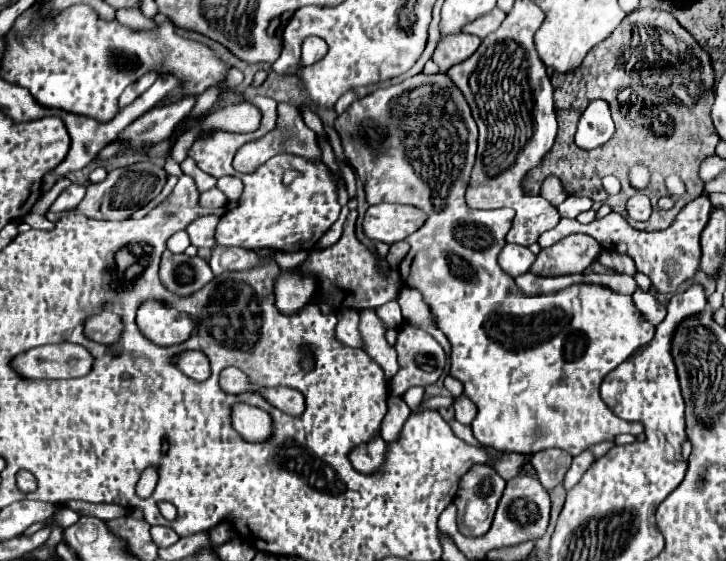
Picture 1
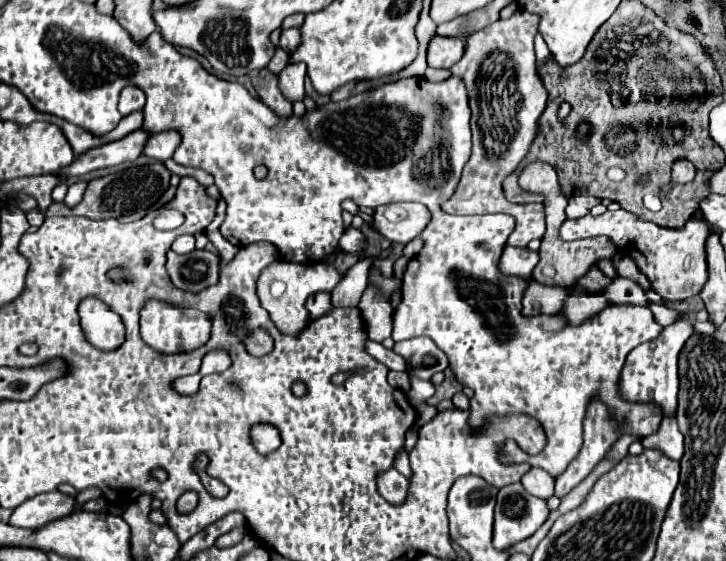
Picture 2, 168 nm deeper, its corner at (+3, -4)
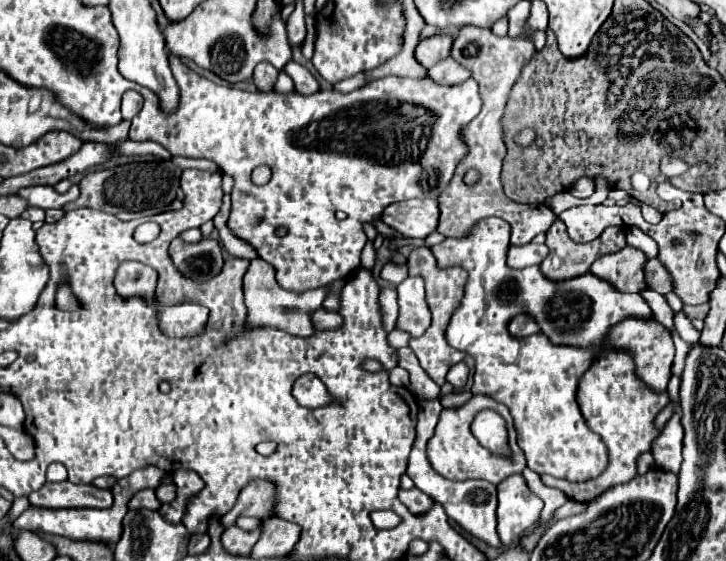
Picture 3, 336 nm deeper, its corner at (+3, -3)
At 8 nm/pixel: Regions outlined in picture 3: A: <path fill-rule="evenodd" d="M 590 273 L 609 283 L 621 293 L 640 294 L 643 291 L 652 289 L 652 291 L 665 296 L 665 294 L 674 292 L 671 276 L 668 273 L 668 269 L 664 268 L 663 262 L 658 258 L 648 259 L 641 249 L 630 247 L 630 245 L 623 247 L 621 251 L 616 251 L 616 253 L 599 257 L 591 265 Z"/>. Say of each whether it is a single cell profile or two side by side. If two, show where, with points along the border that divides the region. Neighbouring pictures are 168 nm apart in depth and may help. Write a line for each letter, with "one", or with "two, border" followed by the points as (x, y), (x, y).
A: two, border (648, 259), (644, 267), (645, 281), (648, 288)

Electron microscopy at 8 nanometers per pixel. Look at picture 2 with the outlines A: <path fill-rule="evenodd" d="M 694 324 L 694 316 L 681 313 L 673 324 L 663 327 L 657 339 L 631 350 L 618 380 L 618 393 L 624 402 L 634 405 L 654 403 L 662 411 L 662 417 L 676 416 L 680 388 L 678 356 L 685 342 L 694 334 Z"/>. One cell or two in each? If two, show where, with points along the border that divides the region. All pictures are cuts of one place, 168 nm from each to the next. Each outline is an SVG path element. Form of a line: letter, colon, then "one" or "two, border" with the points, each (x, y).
A: one

